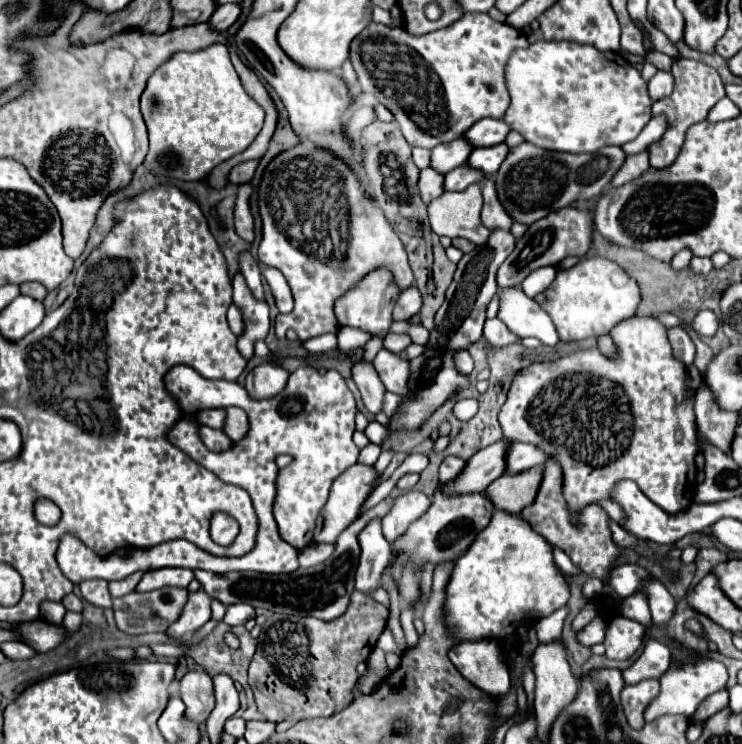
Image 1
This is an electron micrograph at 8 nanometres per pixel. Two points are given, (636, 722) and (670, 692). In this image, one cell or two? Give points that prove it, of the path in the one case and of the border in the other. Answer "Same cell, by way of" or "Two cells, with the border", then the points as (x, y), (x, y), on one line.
Two cells, with the border (646, 721), (644, 719), (645, 710), (649, 707), (649, 704), (651, 704), (651, 702), (659, 695), (659, 683), (657, 682), (657, 679)

